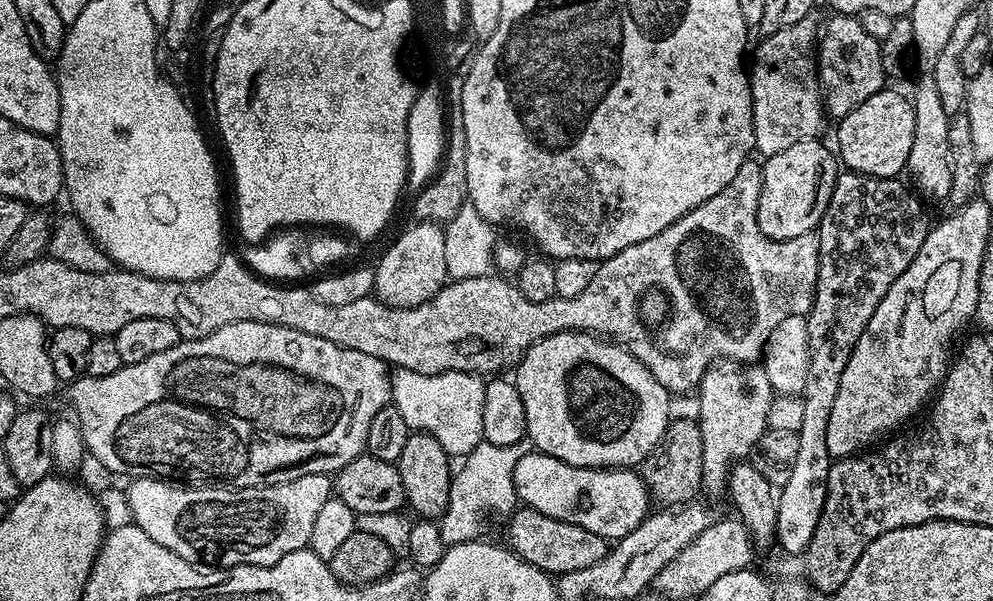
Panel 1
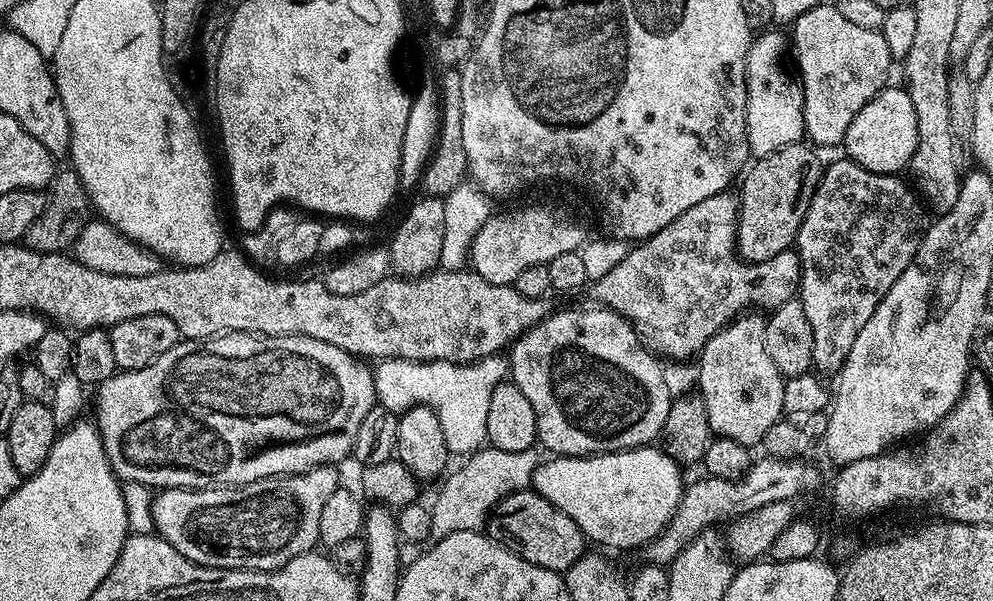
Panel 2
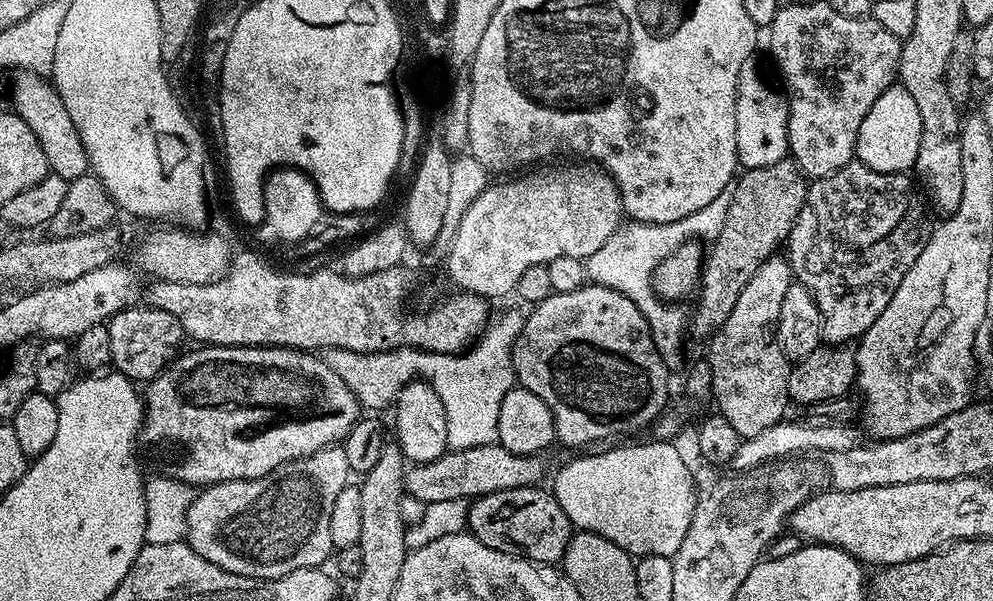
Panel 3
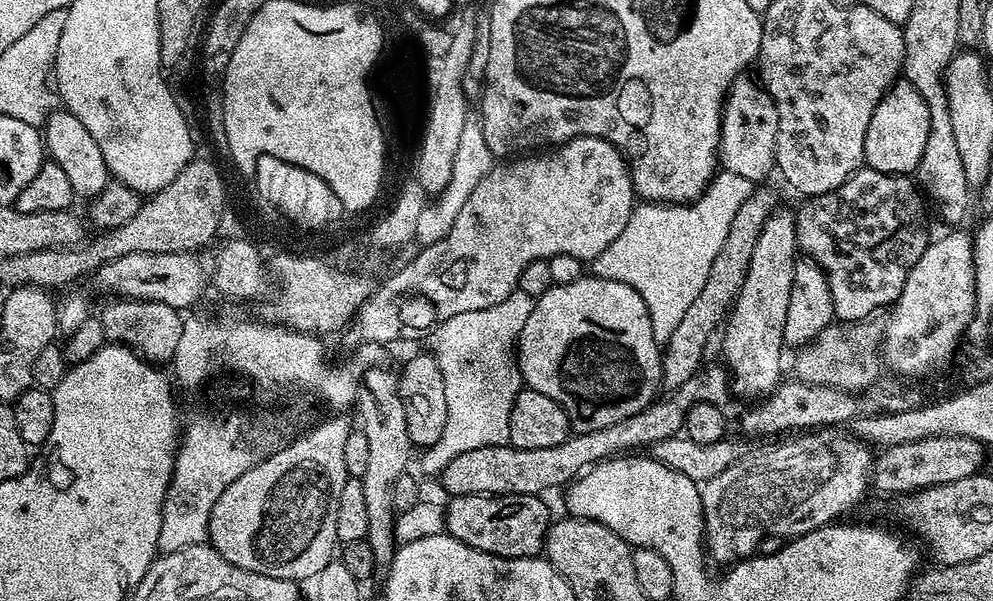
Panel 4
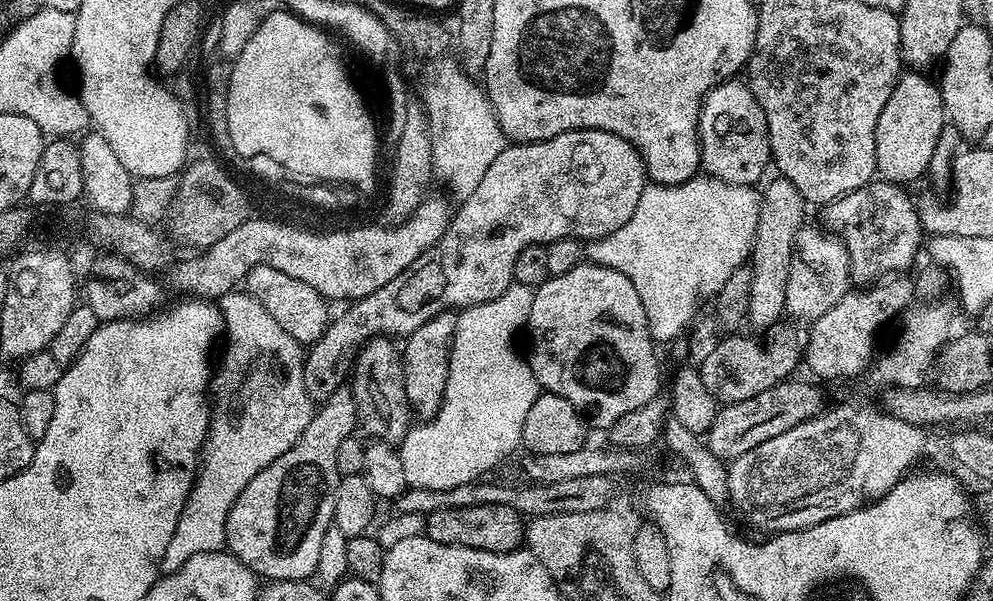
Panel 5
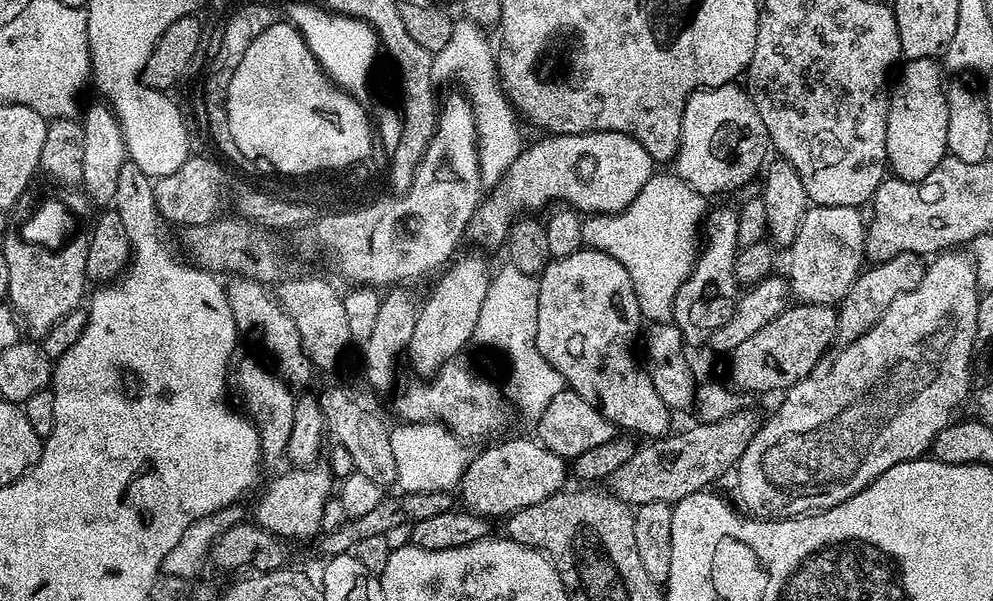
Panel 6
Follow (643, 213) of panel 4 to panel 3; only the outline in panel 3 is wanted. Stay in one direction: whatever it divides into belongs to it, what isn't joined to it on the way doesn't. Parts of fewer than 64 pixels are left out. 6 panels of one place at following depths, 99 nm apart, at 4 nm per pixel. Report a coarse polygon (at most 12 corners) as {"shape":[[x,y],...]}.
{"shape":[[728,196],[678,222],[621,223],[584,261],[647,318],[669,369],[686,316],[652,291],[652,272],[680,244],[715,240]]}

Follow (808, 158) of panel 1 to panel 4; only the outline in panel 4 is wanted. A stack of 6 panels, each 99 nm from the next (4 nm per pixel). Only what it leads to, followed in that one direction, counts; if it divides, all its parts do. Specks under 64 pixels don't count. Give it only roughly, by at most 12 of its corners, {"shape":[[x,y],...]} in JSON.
{"shape":[[757,187],[730,222],[702,294],[662,345],[665,389],[705,363],[702,350],[746,282],[778,207]]}

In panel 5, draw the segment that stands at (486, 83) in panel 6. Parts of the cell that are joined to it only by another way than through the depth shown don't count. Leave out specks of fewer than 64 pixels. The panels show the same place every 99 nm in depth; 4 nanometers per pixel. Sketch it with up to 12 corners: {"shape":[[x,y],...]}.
{"shape":[[436,58],[424,104],[435,163],[456,198],[474,194],[506,137],[487,92]]}

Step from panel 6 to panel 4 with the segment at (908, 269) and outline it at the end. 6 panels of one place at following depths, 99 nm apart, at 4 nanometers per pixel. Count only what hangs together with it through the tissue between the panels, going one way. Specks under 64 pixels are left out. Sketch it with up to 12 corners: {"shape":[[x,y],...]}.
{"shape":[[885,321],[833,322],[795,379],[860,394],[882,375]]}

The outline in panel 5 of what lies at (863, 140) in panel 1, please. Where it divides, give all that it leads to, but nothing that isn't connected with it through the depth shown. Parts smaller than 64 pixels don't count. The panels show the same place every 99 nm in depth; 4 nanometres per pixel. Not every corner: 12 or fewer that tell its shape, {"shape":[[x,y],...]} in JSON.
{"shape":[[901,71],[874,130],[876,171],[923,177],[946,127],[937,81]]}

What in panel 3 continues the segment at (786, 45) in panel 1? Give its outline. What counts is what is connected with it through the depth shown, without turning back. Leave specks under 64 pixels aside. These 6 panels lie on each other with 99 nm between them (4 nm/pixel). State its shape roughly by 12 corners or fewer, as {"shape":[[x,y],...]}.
{"shape":[[755,59],[736,87],[734,138],[741,169],[788,151],[788,101]]}

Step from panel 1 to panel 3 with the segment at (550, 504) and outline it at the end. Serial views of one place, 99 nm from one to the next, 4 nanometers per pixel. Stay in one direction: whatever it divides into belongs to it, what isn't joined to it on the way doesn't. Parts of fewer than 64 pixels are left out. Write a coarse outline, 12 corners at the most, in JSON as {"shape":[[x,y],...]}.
{"shape":[[675,443],[580,454],[573,529],[676,555],[698,487]]}

